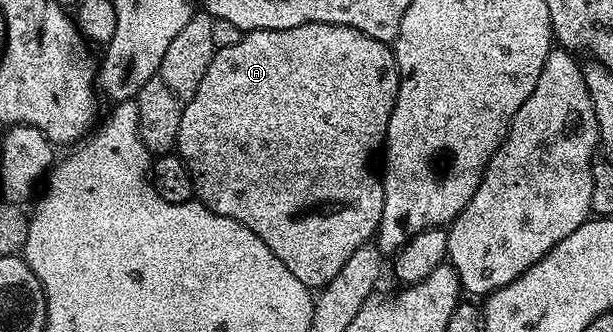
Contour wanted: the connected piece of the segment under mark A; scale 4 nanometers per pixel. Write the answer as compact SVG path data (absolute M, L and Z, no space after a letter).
M309 23L296 25L296 29L248 31L240 41L236 41L236 45L215 50L204 73L204 81L200 81L192 101L188 101L182 111L176 154L185 161L190 171L197 202L212 209L212 213L220 213L220 217L232 217L240 221L240 225L252 229L252 233L256 233L256 237L260 237L260 241L264 241L264 245L268 245L268 249L272 249L272 253L276 253L276 257L288 265L296 281L311 289L321 289L328 281L332 281L332 277L336 277L336 273L340 273L344 261L348 261L358 247L371 242L378 234L382 220L382 181L378 162L386 142L386 130L396 105L397 92L398 62L393 46L376 41L356 29L344 25Z

